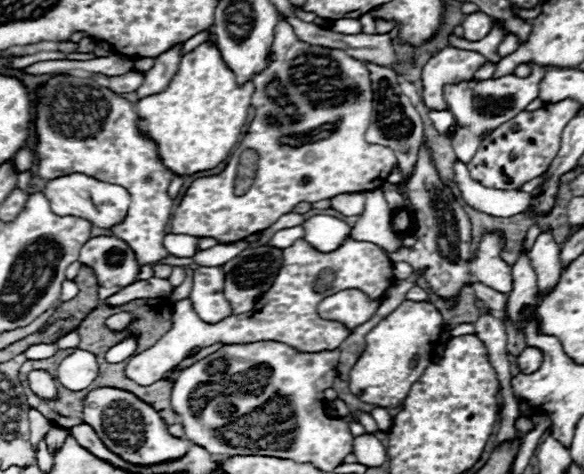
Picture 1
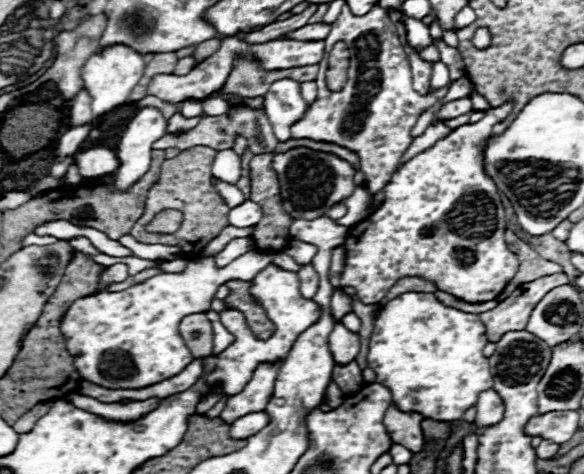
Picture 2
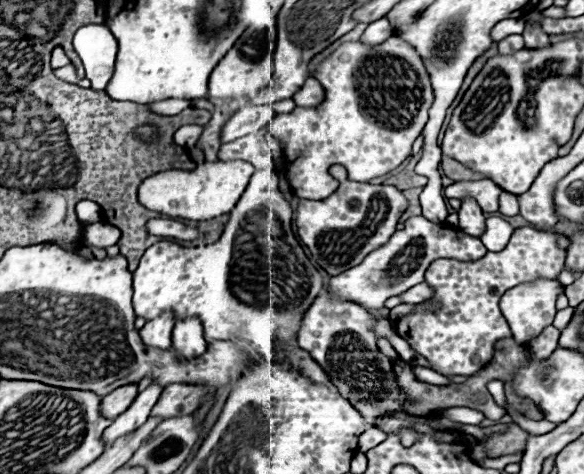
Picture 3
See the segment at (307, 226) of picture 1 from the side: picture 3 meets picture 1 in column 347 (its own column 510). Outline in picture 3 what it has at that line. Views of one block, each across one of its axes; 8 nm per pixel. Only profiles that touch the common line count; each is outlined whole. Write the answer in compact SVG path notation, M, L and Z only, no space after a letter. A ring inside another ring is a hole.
M492 216L486 220L486 228L484 228L484 234L480 236L480 240L484 242L484 246L490 252L500 252L510 242L512 232L514 232L514 228L510 222L506 222L500 216Z

